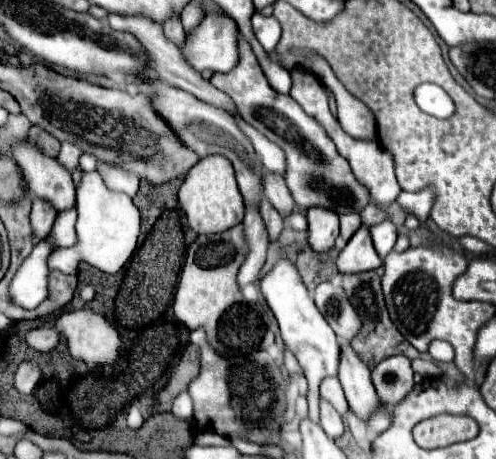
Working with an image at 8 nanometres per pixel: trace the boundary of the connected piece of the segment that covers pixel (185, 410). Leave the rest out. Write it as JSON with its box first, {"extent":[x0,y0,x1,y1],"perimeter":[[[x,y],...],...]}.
{"extent":[172,391,192,421],"perimeter":[[[188,391],[180,393],[180,395],[174,399],[172,413],[174,413],[176,419],[182,419],[182,421],[190,421],[190,419],[192,419],[192,399],[190,399]]]}

